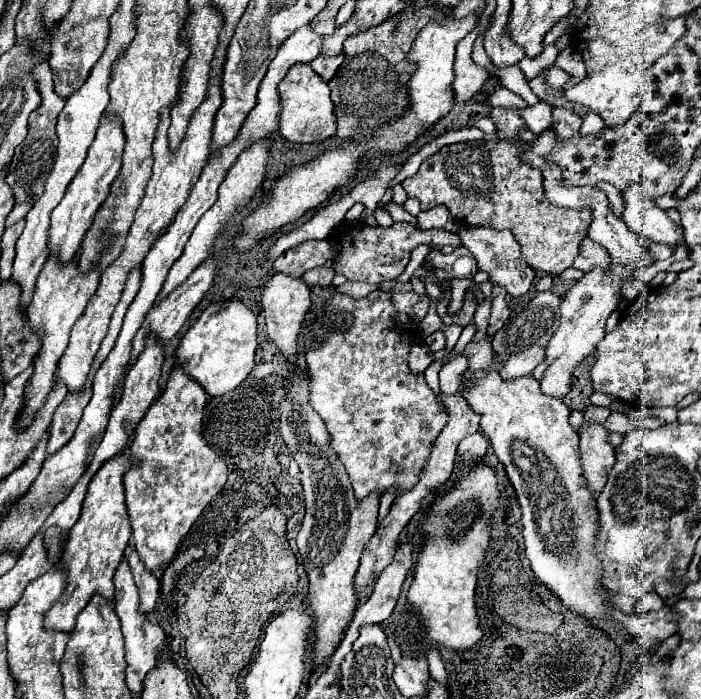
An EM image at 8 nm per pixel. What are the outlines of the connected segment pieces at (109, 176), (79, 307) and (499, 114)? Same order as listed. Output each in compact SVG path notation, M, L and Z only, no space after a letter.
M104 115L100 119L98 131L96 131L96 139L90 145L86 163L80 167L78 175L70 181L70 187L66 189L64 199L52 211L50 251L62 251L62 255L74 255L74 251L80 249L84 233L90 229L90 225L94 221L94 213L98 211L98 207L108 197L110 185L120 173L124 143L126 143L126 137L124 137L124 129L122 129L122 119Z
M50 255L38 275L38 283L36 283L36 291L34 291L34 299L26 309L26 315L30 319L30 325L34 329L42 329L44 337L42 337L42 347L38 351L38 355L34 357L34 375L26 387L26 403L24 403L24 411L22 417L18 421L18 427L26 427L34 413L38 411L38 403L44 403L52 385L54 385L54 377L56 377L56 369L58 369L58 359L64 355L66 351L66 343L70 337L70 329L72 325L78 321L78 317L82 315L82 311L86 309L86 303L90 301L90 295L94 295L96 287L100 281L100 271L98 269L90 269L86 273L82 273L78 269L76 257L68 263L60 263L56 255Z
M502 107L492 109L490 119L494 121L500 139L518 141L518 139L516 139L516 131L518 131L520 127L524 127L524 119L518 115L518 109L502 109Z

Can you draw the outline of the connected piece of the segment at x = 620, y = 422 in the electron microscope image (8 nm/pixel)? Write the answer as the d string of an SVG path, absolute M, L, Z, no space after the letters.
M610 413L610 417L604 421L604 427L610 433L614 433L614 431L618 431L618 433L630 433L630 431L634 431L632 421L626 415L622 415L622 413Z

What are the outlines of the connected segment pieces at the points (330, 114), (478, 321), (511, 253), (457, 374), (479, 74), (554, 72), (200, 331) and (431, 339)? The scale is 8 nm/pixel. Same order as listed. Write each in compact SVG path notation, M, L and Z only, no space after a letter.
M310 65L292 67L286 79L280 83L280 97L282 97L282 121L280 121L280 135L292 143L324 143L336 137L336 117L334 117L334 103L330 99L330 87L318 73L312 71Z
M484 299L480 305L478 305L478 309L474 315L474 323L478 326L478 331L472 338L474 343L480 341L480 339L484 338L487 334L487 327L490 318L492 301L488 299Z
M464 227L458 231L458 237L460 237L462 245L466 245L466 249L476 257L478 269L482 269L490 275L490 283L506 287L506 291L512 297L520 297L530 291L532 283L536 281L536 269L524 261L522 253L520 253L520 245L514 239L512 231L508 231L508 229L498 231L498 229L490 229L490 227Z
M454 357L450 363L446 363L439 372L440 390L446 395L455 394L461 385L464 371L466 371L466 359L462 357Z
M476 27L470 35L466 35L466 39L462 39L462 43L456 47L456 63L454 63L454 91L456 91L456 101L461 103L467 102L476 95L478 89L482 89L484 81L488 79L488 71L478 67L470 53L472 53L472 45L478 37L480 27Z
M548 67L544 73L546 73L546 81L548 81L548 85L554 87L554 89L562 89L562 87L568 83L568 73L562 71L562 69Z
M224 301L210 305L196 319L194 327L182 335L174 357L176 365L180 365L190 379L200 383L208 397L220 397L236 389L248 377L254 367L256 347L256 315L240 301Z
M437 330L425 338L425 343L428 345L432 352L437 352L445 348L446 338L442 332Z

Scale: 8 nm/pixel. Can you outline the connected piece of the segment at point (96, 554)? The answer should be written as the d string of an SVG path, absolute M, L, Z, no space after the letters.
M126 449L118 459L110 459L104 463L100 471L90 481L82 515L78 523L70 529L66 549L62 553L60 569L66 571L66 589L60 599L48 609L44 617L44 627L52 631L70 633L74 629L74 621L78 613L88 605L94 595L102 595L108 601L114 601L114 573L124 559L124 549L132 537L130 521L124 503L124 485L122 477L130 469L130 451Z

